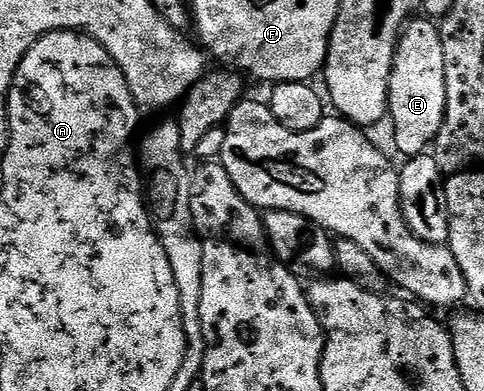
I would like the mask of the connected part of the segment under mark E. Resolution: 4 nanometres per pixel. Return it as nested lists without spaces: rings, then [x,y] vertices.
[[[413,18],[396,44],[388,83],[388,117],[395,127],[396,152],[404,158],[425,155],[435,145],[446,114],[446,61],[439,27],[431,19]]]

